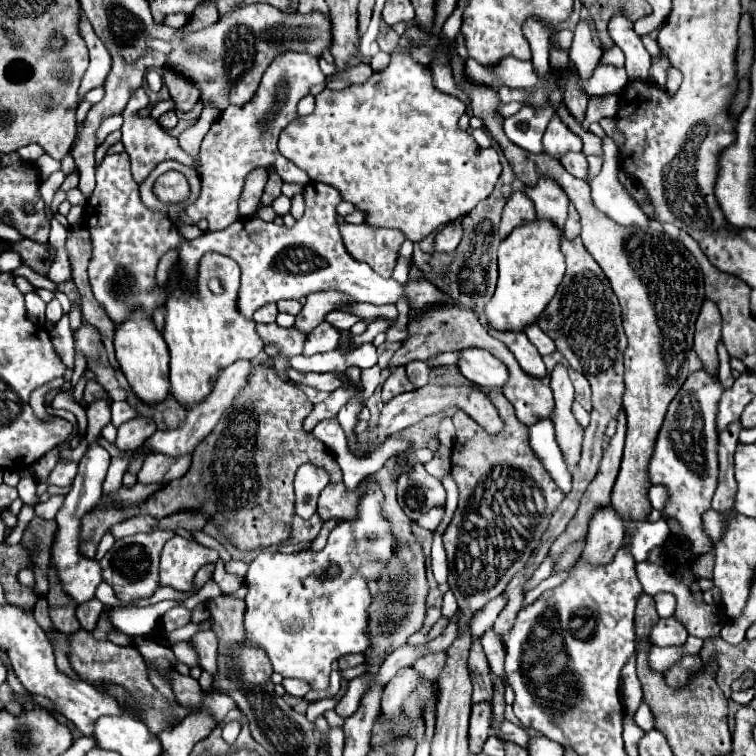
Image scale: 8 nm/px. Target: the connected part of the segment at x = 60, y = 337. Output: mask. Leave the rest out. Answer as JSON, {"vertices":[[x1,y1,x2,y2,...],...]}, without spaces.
{"vertices":[[64,314,50,333,53,347,68,369,75,368,74,341,70,329,69,316]]}

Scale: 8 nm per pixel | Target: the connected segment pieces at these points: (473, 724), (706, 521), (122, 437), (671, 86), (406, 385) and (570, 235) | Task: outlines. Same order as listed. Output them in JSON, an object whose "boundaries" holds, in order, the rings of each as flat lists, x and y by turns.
{"boundaries":[[[473,704,471,720,469,720,469,750,479,754,483,742,491,736,491,706,489,704]],[[709,510,705,516,703,516,703,528,705,532,709,534,709,538,713,540,713,544,717,542,717,538,721,538,723,534,723,524,725,524,725,518,721,514,717,514,715,510]],[[137,416,129,422,123,422,119,428,117,428,117,438,115,438,115,446,119,450,135,450,137,446,141,446,149,434,153,434,157,428,155,428,155,422,151,418,143,418,143,416]],[[669,68,669,78,667,78,667,92,669,94,675,94,679,90,679,84,681,84,681,72,677,68]],[[399,366,397,370,391,370,391,376,387,378,387,382,383,384,383,402,389,402,391,398,395,398,397,394,403,392,411,392,417,390,405,376,405,366]],[[573,204,569,206,569,216,567,216,567,222,565,222,565,228,563,228,563,232,565,232,565,238,567,238,567,240,573,240,573,238,577,238,577,236,579,236,579,232,581,232,579,214,577,214,577,210,575,210,575,206,573,206]]]}

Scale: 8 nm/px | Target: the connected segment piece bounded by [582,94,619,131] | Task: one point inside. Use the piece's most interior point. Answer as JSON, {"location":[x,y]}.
{"location":[600,107]}

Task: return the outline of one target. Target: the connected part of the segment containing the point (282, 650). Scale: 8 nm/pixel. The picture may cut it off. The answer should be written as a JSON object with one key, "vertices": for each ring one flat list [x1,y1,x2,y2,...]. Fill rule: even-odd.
{"vertices":[[375,482,367,484,367,494,359,504,359,516,353,522,337,524,329,538,327,546,321,552,297,552,297,554,279,554,263,552,259,554,245,574,245,586,249,590,245,602,245,632,247,642,261,646,273,664,273,670,283,678,303,678,313,684,313,690,325,690,329,686,329,674,333,660,339,660,347,654,365,652,369,646,367,636,367,606,371,604,371,594,367,580,377,580,383,568,387,566,393,550,395,538,391,534,389,522,381,518,381,490],[329,566,339,566,337,578,323,578]]}

